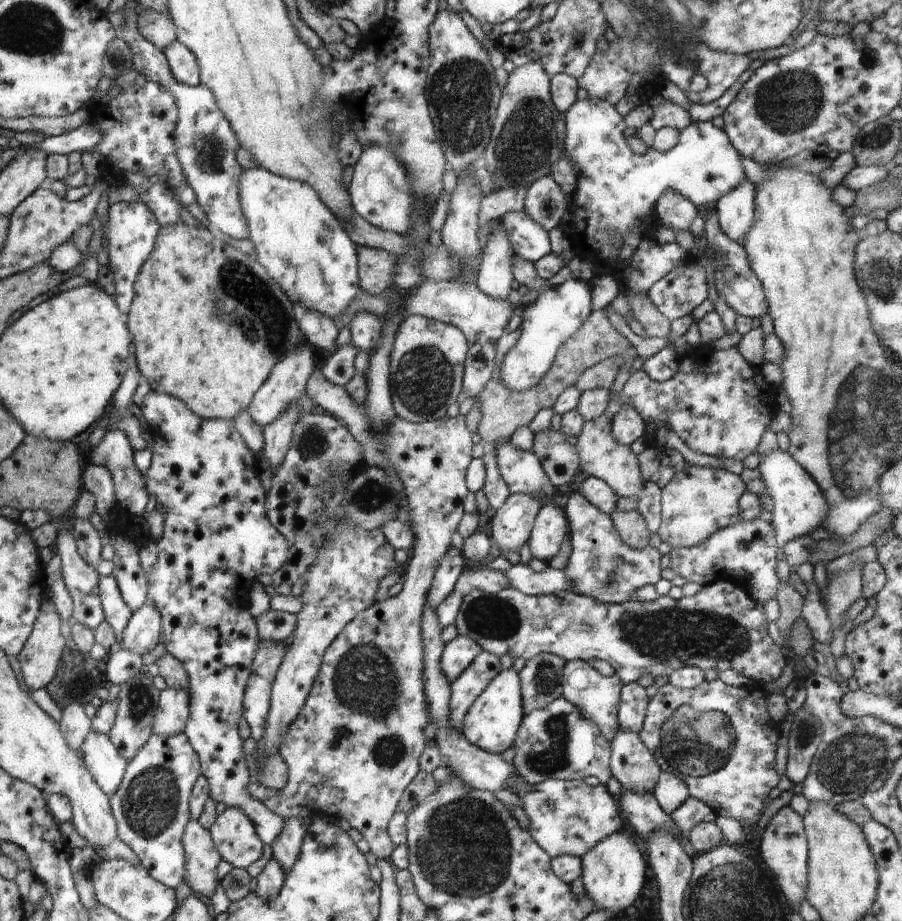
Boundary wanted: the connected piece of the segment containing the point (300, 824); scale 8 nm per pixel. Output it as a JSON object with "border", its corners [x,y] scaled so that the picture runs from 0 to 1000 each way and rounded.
{"border":[[[319,888],[317,895],[310,903],[310,908],[306,910],[306,914],[302,914],[303,932],[310,938],[310,942],[317,949],[324,945],[324,940],[328,938],[335,919],[335,912],[339,907],[344,888],[330,889]]]}

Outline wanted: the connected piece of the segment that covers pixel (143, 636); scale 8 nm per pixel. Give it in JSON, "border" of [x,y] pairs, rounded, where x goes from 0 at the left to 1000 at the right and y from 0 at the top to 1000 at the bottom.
{"border":[[[165,653],[159,660],[151,664],[145,678],[140,682],[135,693],[135,705],[141,705],[153,710],[162,710],[176,699],[180,688],[180,671],[175,660]]]}

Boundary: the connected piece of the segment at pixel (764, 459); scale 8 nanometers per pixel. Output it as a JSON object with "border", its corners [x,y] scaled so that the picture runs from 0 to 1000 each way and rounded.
{"border":[[[864,488],[841,496],[840,510],[850,531],[851,552],[856,556],[854,569],[860,575],[861,593],[869,595],[879,585],[895,585],[905,573],[916,568],[919,554],[917,541],[902,519],[873,490]]]}

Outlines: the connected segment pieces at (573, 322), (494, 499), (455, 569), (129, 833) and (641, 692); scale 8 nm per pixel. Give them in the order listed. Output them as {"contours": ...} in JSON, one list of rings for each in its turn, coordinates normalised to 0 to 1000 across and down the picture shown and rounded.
{"contours":[[[[632,302],[620,311],[601,317],[580,338],[574,372],[562,384],[562,390],[557,395],[559,419],[572,426],[581,426],[585,421],[594,420],[594,417],[598,417],[599,413],[602,413],[602,409],[611,403],[620,378],[654,345],[656,311],[647,304]]],[[[542,483],[539,485],[539,491],[534,495],[537,504],[539,504],[539,521],[535,532],[543,547],[542,552],[550,555],[558,550],[559,545],[567,539],[567,532],[563,531],[562,523],[553,512],[548,491],[544,490]]],[[[497,595],[494,606],[488,610],[483,619],[482,630],[479,633],[478,642],[475,643],[473,657],[483,664],[494,647],[503,641],[510,623],[517,618],[517,609],[512,599],[503,595]]],[[[204,795],[193,799],[170,798],[155,820],[144,826],[140,847],[123,865],[126,883],[132,891],[132,911],[146,921],[160,940],[169,947],[171,955],[193,966],[207,954],[207,927],[203,922],[203,904],[211,890],[212,860],[223,841],[221,821]]],[[[707,740],[691,745],[686,772],[687,790],[690,793],[698,793],[703,797],[708,797],[712,794],[721,759],[716,749]]]]}

